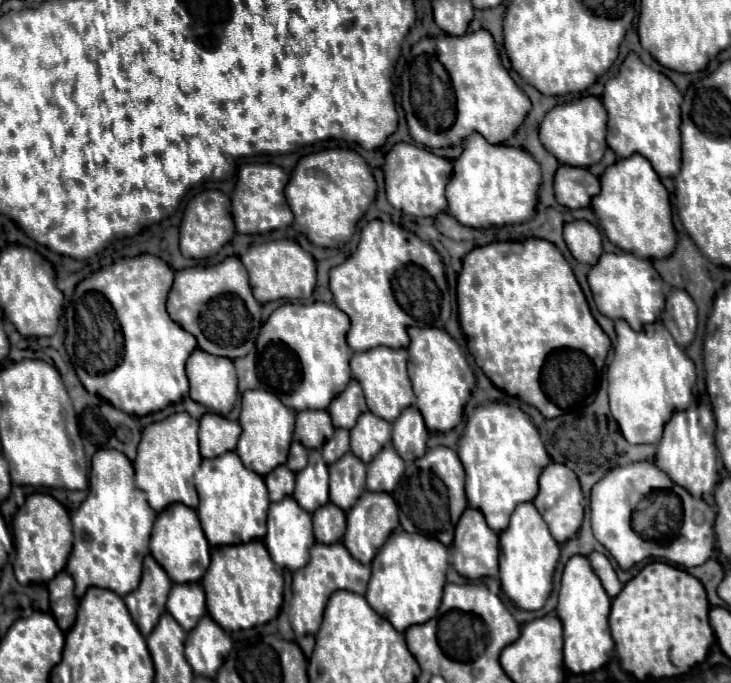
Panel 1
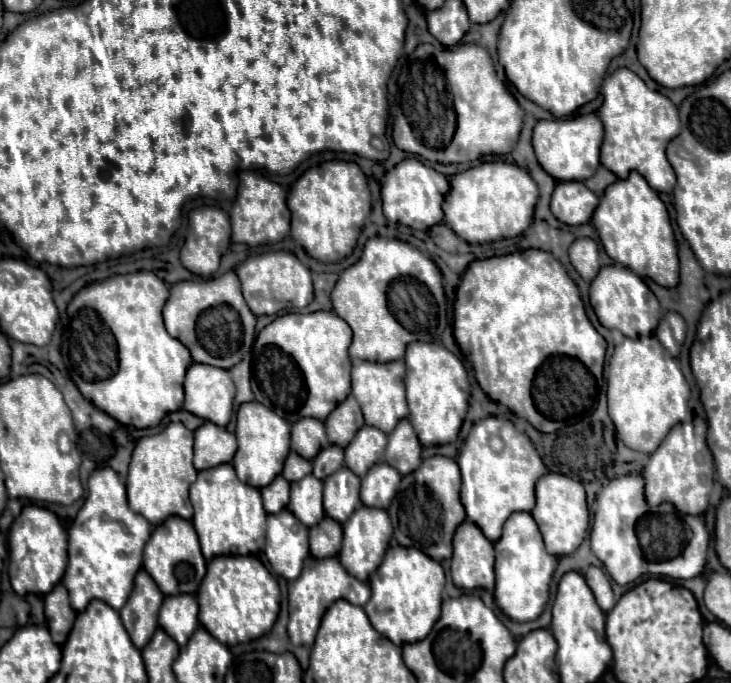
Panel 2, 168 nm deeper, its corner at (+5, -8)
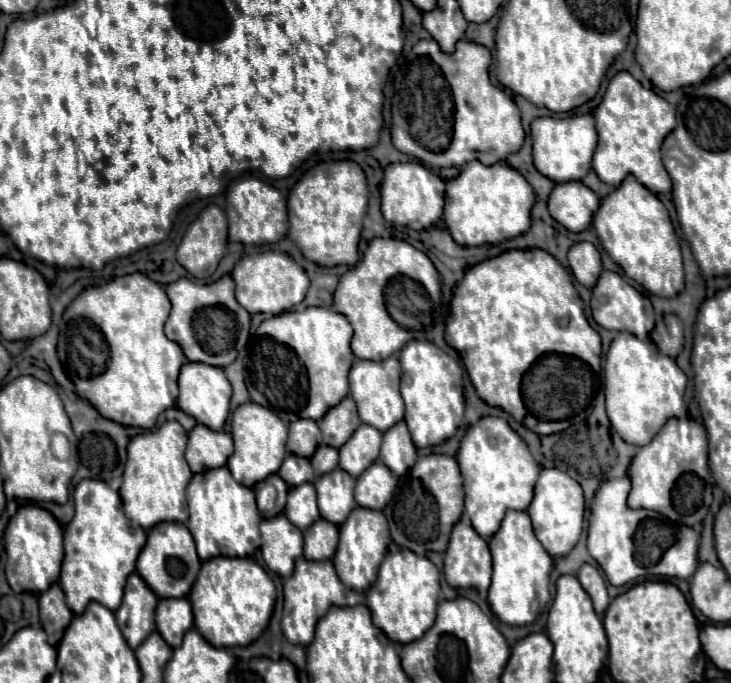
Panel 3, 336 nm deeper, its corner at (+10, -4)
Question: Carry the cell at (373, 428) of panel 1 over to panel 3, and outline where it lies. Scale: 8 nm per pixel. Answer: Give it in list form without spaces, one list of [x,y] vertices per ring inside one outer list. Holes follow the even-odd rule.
[[[361,424],[357,432],[339,448],[339,466],[357,478],[379,456],[381,432],[369,424]]]

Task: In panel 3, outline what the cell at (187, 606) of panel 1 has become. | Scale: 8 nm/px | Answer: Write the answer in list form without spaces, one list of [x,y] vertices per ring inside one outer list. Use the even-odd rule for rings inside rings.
[[[187,598],[159,600],[157,604],[157,632],[171,648],[179,648],[185,632],[193,626],[193,612]]]

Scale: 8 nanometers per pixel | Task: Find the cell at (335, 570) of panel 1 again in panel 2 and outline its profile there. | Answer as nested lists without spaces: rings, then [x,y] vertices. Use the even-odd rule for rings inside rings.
[[[308,556],[302,574],[298,576],[298,580],[292,580],[290,588],[288,588],[288,600],[290,600],[288,636],[290,636],[290,642],[296,646],[312,646],[326,608],[338,598],[346,598],[352,604],[364,606],[366,600],[370,598],[370,584],[350,576],[342,568],[342,564],[336,556],[330,556],[330,558]]]

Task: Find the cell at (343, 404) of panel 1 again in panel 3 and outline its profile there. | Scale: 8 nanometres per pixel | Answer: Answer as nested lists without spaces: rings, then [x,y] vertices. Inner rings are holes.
[[[347,396],[345,400],[341,400],[341,404],[333,406],[319,422],[319,428],[323,434],[323,444],[341,448],[349,440],[349,436],[359,428],[359,424],[361,424],[361,420],[357,416],[355,402]]]

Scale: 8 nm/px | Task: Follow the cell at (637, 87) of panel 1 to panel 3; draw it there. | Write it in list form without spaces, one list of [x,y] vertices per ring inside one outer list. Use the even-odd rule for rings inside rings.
[[[619,72],[611,78],[603,102],[595,110],[595,126],[599,142],[593,154],[593,170],[611,188],[619,188],[627,174],[633,174],[639,184],[653,194],[671,192],[669,174],[661,162],[661,142],[675,128],[675,108],[637,82],[629,72]]]

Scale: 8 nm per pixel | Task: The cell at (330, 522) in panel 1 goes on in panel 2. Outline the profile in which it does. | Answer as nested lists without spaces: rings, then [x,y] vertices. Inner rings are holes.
[[[324,516],[322,522],[309,529],[309,550],[312,556],[336,556],[342,544],[342,526]]]

